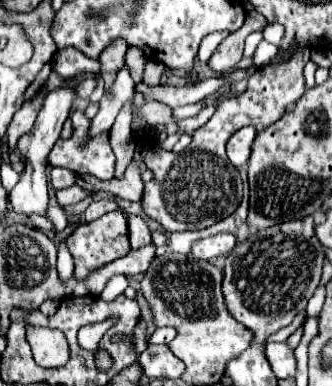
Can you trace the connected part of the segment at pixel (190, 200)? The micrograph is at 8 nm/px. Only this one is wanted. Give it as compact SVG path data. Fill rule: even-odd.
M298 50L288 62L258 68L244 94L220 100L214 116L194 132L192 142L180 154L164 148L150 148L144 162L154 172L154 180L144 184L142 206L166 232L202 230L230 216L242 202L242 178L236 166L226 158L226 140L246 124L276 122L304 94L304 66L310 50Z

